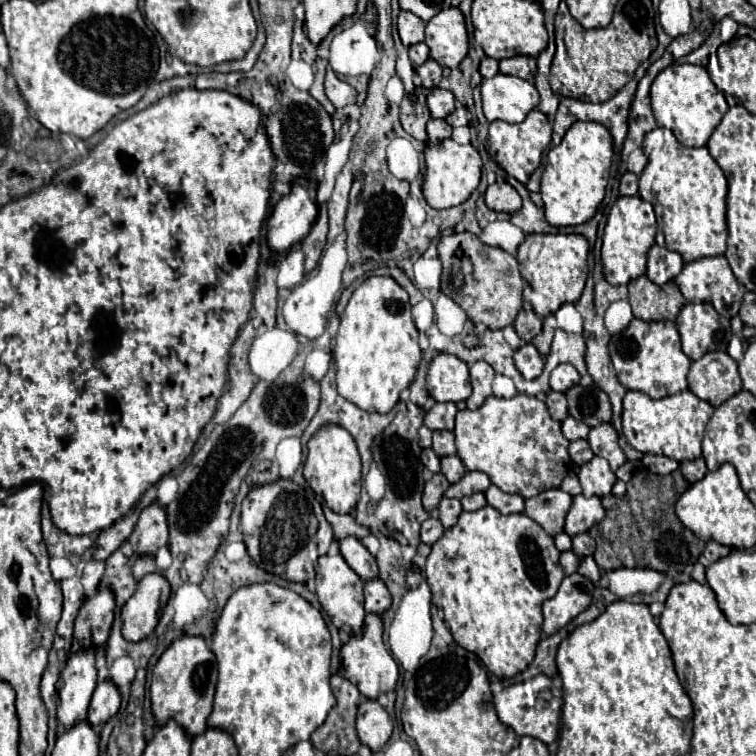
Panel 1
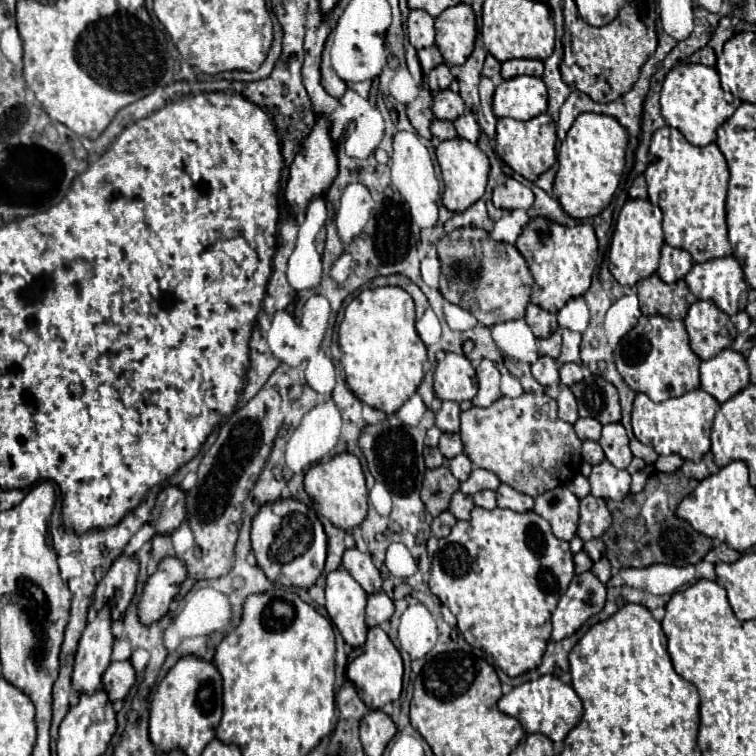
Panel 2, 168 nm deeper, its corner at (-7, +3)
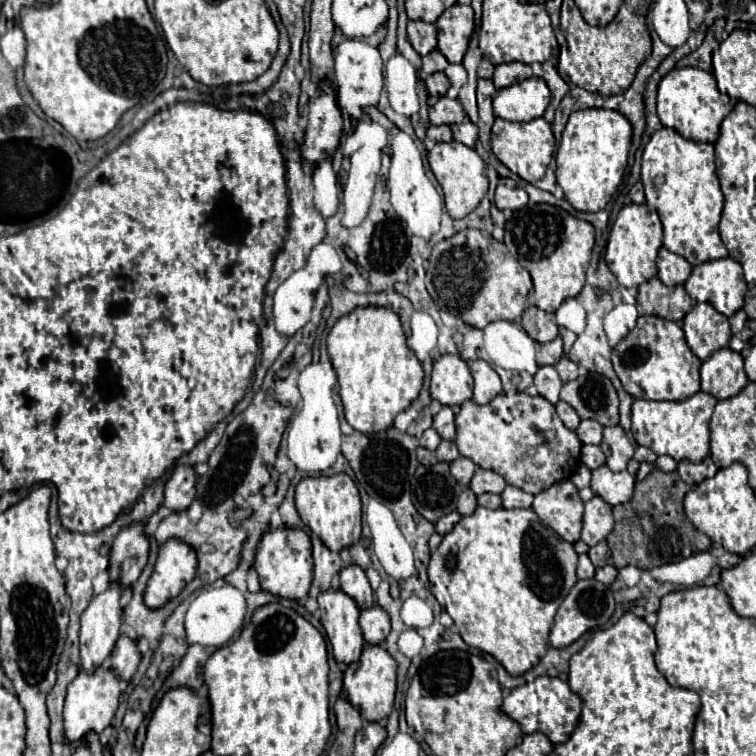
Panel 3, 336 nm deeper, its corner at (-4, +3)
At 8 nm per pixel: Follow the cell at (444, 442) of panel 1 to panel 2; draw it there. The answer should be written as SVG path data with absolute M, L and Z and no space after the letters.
M442 434L440 436L440 444L438 444L440 452L444 454L444 458L454 458L462 452L462 440L460 434Z

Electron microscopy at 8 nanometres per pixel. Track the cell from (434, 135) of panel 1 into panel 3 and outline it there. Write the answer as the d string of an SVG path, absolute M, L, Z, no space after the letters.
M431 126L429 130L427 130L427 138L431 140L431 142L451 142L453 140L453 136L451 136L451 128L449 126Z

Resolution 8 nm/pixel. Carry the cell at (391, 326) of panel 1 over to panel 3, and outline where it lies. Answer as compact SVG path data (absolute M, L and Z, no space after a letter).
M367 306L339 318L327 336L327 352L339 380L339 396L343 402L345 420L361 434L369 436L375 432L385 432L389 426L393 426L395 416L405 412L409 404L419 396L419 390L423 386L423 368L413 350L407 346L399 316L389 308Z

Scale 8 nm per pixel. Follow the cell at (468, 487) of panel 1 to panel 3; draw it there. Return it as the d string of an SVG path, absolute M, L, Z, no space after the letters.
M477 468L469 488L479 496L479 494L485 494L485 492L493 492L493 494L501 494L505 490L507 482L503 476L499 476L497 472L491 472L491 470L485 470L485 468Z

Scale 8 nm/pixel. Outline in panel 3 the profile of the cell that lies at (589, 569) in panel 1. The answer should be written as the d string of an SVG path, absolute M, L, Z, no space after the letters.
M605 566L605 568L599 568L599 570L595 572L595 578L597 578L599 582L603 582L605 586L611 586L611 584L615 582L615 578L617 578L617 570L615 570L613 566Z

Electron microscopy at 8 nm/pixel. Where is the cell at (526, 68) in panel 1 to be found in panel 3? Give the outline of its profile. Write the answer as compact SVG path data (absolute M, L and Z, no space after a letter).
M511 62L511 64L499 64L493 74L493 84L497 90L507 88L515 82L521 82L525 78L531 78L531 66L521 64L521 62Z

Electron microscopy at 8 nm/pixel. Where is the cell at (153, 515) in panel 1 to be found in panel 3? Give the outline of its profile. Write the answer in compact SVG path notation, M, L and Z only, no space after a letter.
M177 464L175 472L171 474L169 482L165 484L165 502L163 504L175 512L187 510L195 498L195 482L197 482L197 474L193 466Z

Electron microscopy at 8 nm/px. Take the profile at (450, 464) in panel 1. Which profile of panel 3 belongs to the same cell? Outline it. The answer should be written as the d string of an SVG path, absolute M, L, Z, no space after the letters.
M459 456L453 464L451 464L451 474L455 476L455 480L463 486L469 486L473 474L475 474L475 464L469 458Z

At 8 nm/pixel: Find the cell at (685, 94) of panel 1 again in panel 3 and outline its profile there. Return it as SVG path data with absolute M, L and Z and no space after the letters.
M673 68L659 84L657 114L663 126L677 130L687 140L715 142L723 118L733 110L729 96L717 90L715 76L699 68Z

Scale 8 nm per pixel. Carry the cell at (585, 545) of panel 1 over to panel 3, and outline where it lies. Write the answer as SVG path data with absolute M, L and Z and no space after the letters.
M605 542L593 546L587 554L589 554L591 562L595 564L595 568L603 568L603 566L611 564L611 552L609 552L609 546Z

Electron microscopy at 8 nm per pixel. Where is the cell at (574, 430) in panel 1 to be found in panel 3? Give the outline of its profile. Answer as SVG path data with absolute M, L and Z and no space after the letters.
M581 420L579 428L575 432L583 444L601 444L603 426L597 424L597 420Z

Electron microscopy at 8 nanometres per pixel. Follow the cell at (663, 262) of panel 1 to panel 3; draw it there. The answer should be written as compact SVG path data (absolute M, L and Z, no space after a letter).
M667 248L659 250L659 258L657 258L657 276L665 286L677 286L677 284L685 284L685 280L691 274L691 264L679 256L669 252Z

